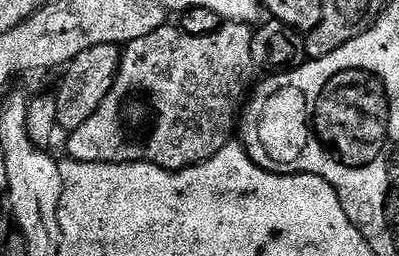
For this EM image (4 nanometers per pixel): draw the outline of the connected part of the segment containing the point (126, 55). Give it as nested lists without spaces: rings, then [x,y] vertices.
[[[167,23],[162,29],[151,31],[151,35],[143,35],[143,39],[130,41],[128,45],[124,46],[117,78],[113,81],[111,91],[107,91],[107,99],[103,99],[103,103],[99,103],[99,107],[95,110],[95,115],[91,115],[91,119],[87,119],[87,123],[83,123],[83,127],[72,130],[68,134],[68,156],[72,160],[82,161],[83,163],[111,163],[112,165],[151,163],[171,170],[186,169],[211,159],[216,153],[223,151],[225,145],[234,140],[235,130],[238,128],[243,106],[254,88],[253,73],[255,74],[255,66],[251,55],[251,39],[253,35],[254,30],[250,26],[234,25],[232,23],[222,24],[221,28],[215,30],[211,35],[187,35],[181,28],[173,26],[172,29],[172,24]]]

